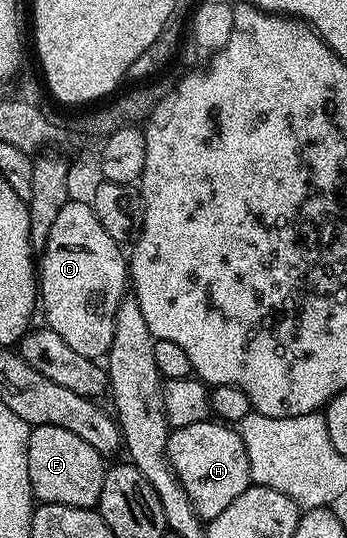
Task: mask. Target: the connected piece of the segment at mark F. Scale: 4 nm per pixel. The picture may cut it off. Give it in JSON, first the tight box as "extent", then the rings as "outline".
{"extent":[28,425,107,509],"outline":[[[33,425],[28,438],[28,478],[35,501],[60,506],[97,509],[107,461],[84,438],[60,426]]]}

